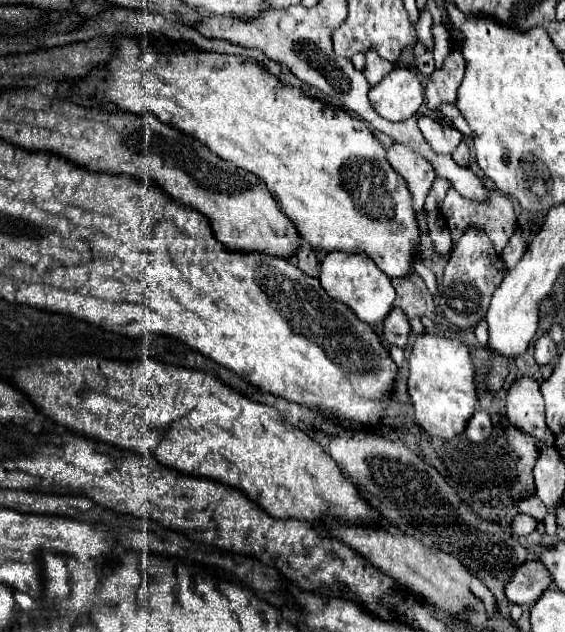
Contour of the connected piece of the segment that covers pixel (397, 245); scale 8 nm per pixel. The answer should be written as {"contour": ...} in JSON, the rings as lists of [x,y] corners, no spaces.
{"contour":[[[121,37],[119,41],[119,51],[115,53],[115,59],[109,63],[107,69],[95,71],[89,75],[89,79],[81,81],[77,85],[77,89],[85,95],[95,95],[103,101],[111,101],[115,103],[121,111],[130,113],[151,113],[155,115],[159,121],[163,121],[169,127],[175,127],[195,139],[199,139],[203,145],[207,145],[211,151],[215,151],[221,159],[231,161],[233,165],[255,173],[261,181],[265,181],[269,193],[273,195],[273,199],[277,201],[277,205],[281,207],[281,211],[295,223],[301,239],[305,239],[313,249],[323,251],[323,253],[331,253],[331,251],[345,251],[345,253],[367,253],[375,265],[387,275],[387,277],[407,277],[413,273],[413,259],[419,251],[419,221],[413,209],[413,195],[407,187],[407,181],[389,165],[389,161],[385,159],[385,149],[383,145],[373,137],[373,133],[367,129],[363,119],[351,117],[345,109],[341,107],[331,107],[319,99],[307,97],[305,93],[301,93],[299,87],[293,85],[285,85],[281,83],[273,73],[269,73],[261,63],[253,61],[253,59],[243,59],[237,55],[221,55],[221,53],[207,53],[207,51],[195,51],[191,45],[181,43],[181,53],[177,55],[161,55],[153,49],[141,49],[139,41],[129,39],[129,37]]]}

